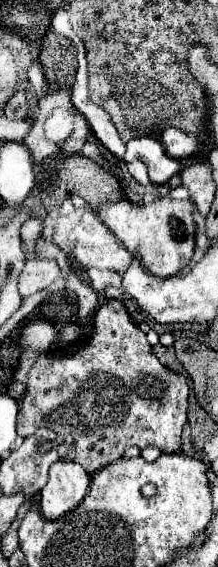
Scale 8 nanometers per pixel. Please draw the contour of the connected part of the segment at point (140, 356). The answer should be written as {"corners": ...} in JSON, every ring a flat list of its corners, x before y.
{"corners":[[105,301,95,315,95,331,91,339,79,347,73,355,41,353,27,379,27,391,21,399,21,421,17,421,17,433,21,437,31,435,39,427,49,427,57,433,57,451,63,461,83,465,93,475,99,469,115,463,129,447,155,445,163,453,181,451,181,431,187,421,187,397,189,385,183,375,177,375,163,367,153,355,145,333,131,321,121,301]]}

